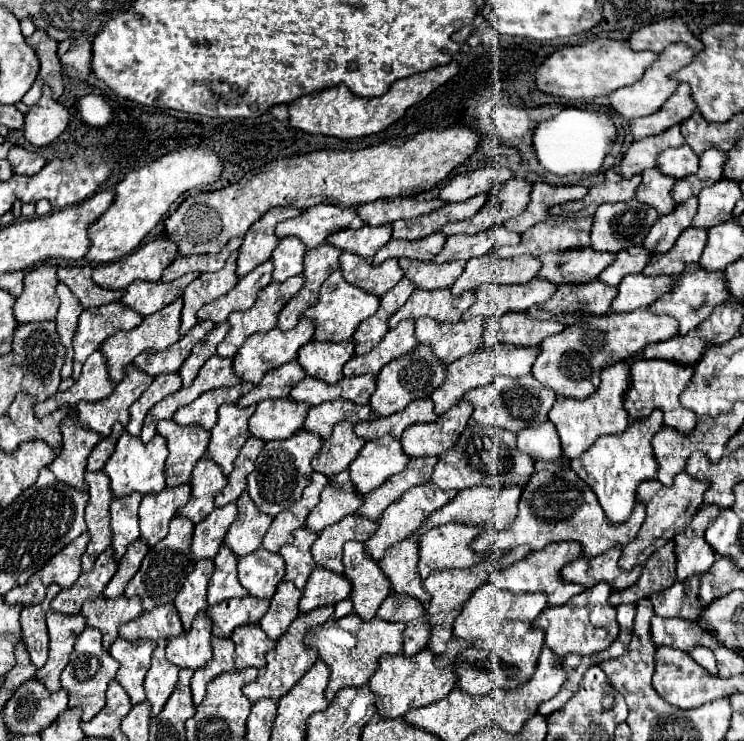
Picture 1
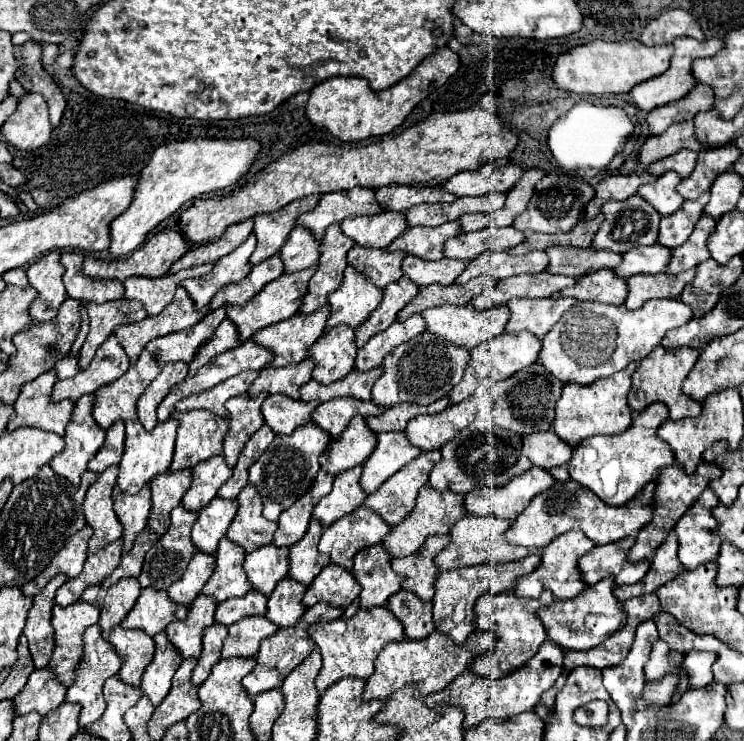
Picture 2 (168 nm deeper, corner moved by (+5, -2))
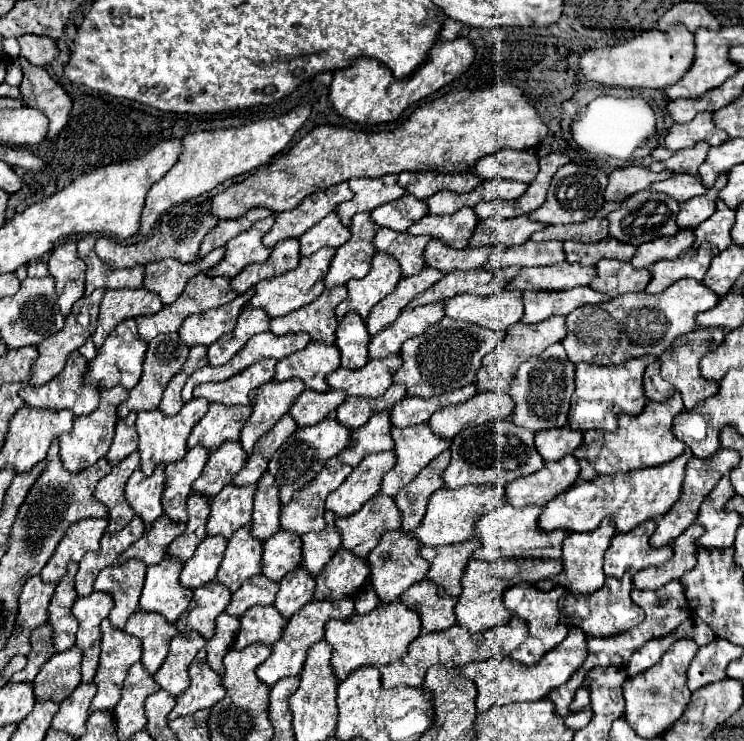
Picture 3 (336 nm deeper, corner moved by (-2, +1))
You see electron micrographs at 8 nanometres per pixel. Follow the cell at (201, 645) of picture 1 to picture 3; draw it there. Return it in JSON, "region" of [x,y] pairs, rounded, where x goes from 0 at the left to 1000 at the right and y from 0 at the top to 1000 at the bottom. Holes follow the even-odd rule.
{"region":[[[290,783],[263,794],[255,818],[237,837],[237,848],[242,853],[266,853],[272,861],[282,864],[288,858],[290,831],[301,826],[301,821],[309,815],[309,807],[312,799]]]}

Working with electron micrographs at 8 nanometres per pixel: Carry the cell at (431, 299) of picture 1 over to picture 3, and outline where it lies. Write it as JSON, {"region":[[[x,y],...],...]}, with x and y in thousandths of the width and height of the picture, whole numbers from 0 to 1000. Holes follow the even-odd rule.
{"region":[[[610,364],[605,370],[599,370],[594,378],[589,378],[578,391],[573,391],[570,397],[559,399],[548,413],[548,416],[559,416],[559,413],[570,413],[570,410],[583,410],[583,408],[594,408],[602,405],[613,397],[640,397],[640,399],[656,399],[656,386],[664,378],[661,370],[645,367],[642,364],[632,364],[632,367],[618,367]]]}

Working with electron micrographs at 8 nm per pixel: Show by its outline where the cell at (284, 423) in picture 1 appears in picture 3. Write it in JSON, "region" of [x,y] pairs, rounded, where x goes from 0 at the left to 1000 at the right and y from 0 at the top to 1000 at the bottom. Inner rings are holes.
{"region":[[[409,526],[395,545],[390,548],[390,561],[401,575],[417,575],[422,570],[430,570],[452,556],[452,551],[462,543],[465,532],[460,526],[441,526],[441,529],[422,529]]]}

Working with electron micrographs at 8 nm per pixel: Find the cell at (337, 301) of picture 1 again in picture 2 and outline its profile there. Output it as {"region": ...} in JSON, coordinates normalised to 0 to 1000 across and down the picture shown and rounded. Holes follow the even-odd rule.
{"region":[[[466,360],[461,385],[445,395],[442,412],[445,422],[440,430],[440,444],[450,439],[469,439],[469,441],[483,441],[501,417],[515,404],[515,393],[504,387],[488,368],[477,366],[477,360]]]}

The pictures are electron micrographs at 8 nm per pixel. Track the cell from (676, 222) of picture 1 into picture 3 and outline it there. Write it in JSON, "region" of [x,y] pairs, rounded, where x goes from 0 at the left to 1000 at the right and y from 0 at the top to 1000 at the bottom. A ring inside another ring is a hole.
{"region":[[[970,235],[957,254],[952,254],[944,265],[935,265],[925,273],[914,275],[911,286],[911,308],[935,308],[946,297],[952,297],[962,283],[962,267],[968,254],[976,248],[976,235]]]}

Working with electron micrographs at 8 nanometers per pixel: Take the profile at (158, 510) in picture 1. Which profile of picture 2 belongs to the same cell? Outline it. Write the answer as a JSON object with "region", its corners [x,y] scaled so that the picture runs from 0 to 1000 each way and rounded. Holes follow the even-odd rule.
{"region":[[[257,633],[243,636],[222,636],[216,641],[208,641],[203,649],[203,665],[206,665],[206,684],[200,695],[200,711],[211,722],[222,722],[227,714],[227,695],[230,687],[243,679],[243,671],[257,655]]]}

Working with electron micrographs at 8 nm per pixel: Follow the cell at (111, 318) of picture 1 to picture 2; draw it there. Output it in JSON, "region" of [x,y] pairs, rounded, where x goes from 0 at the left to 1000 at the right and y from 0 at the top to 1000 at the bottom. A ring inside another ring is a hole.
{"region":[[[171,404],[144,409],[117,409],[114,417],[120,422],[122,436],[120,436],[120,452],[109,468],[109,487],[106,487],[109,498],[120,495],[130,468],[149,452],[149,447],[157,439],[190,433],[198,428],[198,420],[192,414],[181,420]]]}

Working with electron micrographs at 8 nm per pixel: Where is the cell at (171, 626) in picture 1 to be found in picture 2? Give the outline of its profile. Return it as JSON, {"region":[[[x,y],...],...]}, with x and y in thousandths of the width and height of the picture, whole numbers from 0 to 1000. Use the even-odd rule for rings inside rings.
{"region":[[[198,792],[190,798],[181,819],[173,825],[171,835],[165,835],[165,846],[171,849],[192,849],[200,857],[219,852],[233,835],[249,835],[251,819],[233,814],[224,798],[211,798]]]}

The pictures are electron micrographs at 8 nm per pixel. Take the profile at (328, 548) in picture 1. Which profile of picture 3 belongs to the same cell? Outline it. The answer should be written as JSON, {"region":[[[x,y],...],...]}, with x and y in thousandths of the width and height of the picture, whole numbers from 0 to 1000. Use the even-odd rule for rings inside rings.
{"region":[[[505,667],[478,694],[452,699],[452,713],[460,723],[460,740],[489,756],[519,718],[538,715],[538,691],[530,672]]]}

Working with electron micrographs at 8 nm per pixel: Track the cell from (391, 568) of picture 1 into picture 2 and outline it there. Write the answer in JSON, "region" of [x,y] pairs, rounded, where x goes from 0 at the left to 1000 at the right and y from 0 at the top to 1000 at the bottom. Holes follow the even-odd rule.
{"region":[[[585,722],[574,727],[558,749],[528,754],[528,768],[536,776],[544,776],[542,795],[555,798],[569,811],[579,811],[585,803],[585,781],[590,779],[590,765],[585,762],[585,752],[590,744],[595,744],[606,733],[606,722]]]}

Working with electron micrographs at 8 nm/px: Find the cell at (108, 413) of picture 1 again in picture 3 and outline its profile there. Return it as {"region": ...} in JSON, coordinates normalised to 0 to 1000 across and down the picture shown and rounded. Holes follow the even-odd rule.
{"region":[[[228,448],[228,451],[212,451],[202,464],[199,464],[199,475],[196,475],[196,483],[194,483],[194,491],[191,491],[191,507],[188,507],[188,516],[175,526],[175,534],[172,540],[167,540],[161,548],[159,548],[159,564],[167,564],[172,561],[175,556],[191,556],[191,553],[210,553],[212,551],[212,543],[218,537],[218,529],[226,518],[226,513],[245,497],[245,491],[250,489],[253,483],[253,472],[250,464],[242,462],[239,451],[237,448]]]}

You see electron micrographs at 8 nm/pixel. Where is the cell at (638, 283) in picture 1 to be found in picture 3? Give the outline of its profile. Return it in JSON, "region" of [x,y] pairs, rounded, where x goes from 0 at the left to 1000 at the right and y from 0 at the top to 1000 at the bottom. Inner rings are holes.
{"region":[[[949,329],[949,332],[941,332],[935,340],[930,337],[906,351],[884,351],[876,359],[876,378],[868,386],[868,397],[892,394],[901,383],[906,383],[909,378],[917,378],[917,375],[933,375],[941,381],[946,375],[946,370],[952,367],[954,351],[965,340],[968,340],[965,335]]]}

